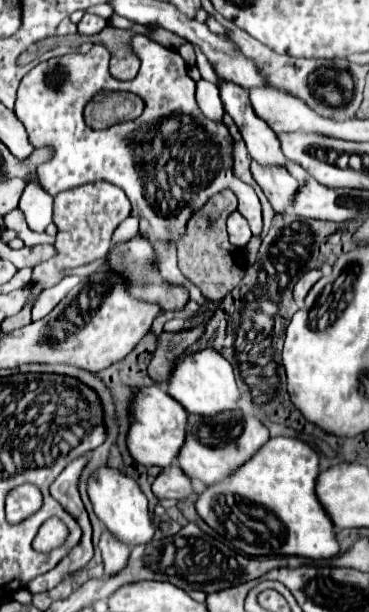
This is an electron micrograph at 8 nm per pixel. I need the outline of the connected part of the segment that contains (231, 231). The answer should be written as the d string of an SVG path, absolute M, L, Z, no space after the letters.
M238 211L230 213L228 217L228 235L230 235L230 243L236 247L244 247L252 237L248 221Z

